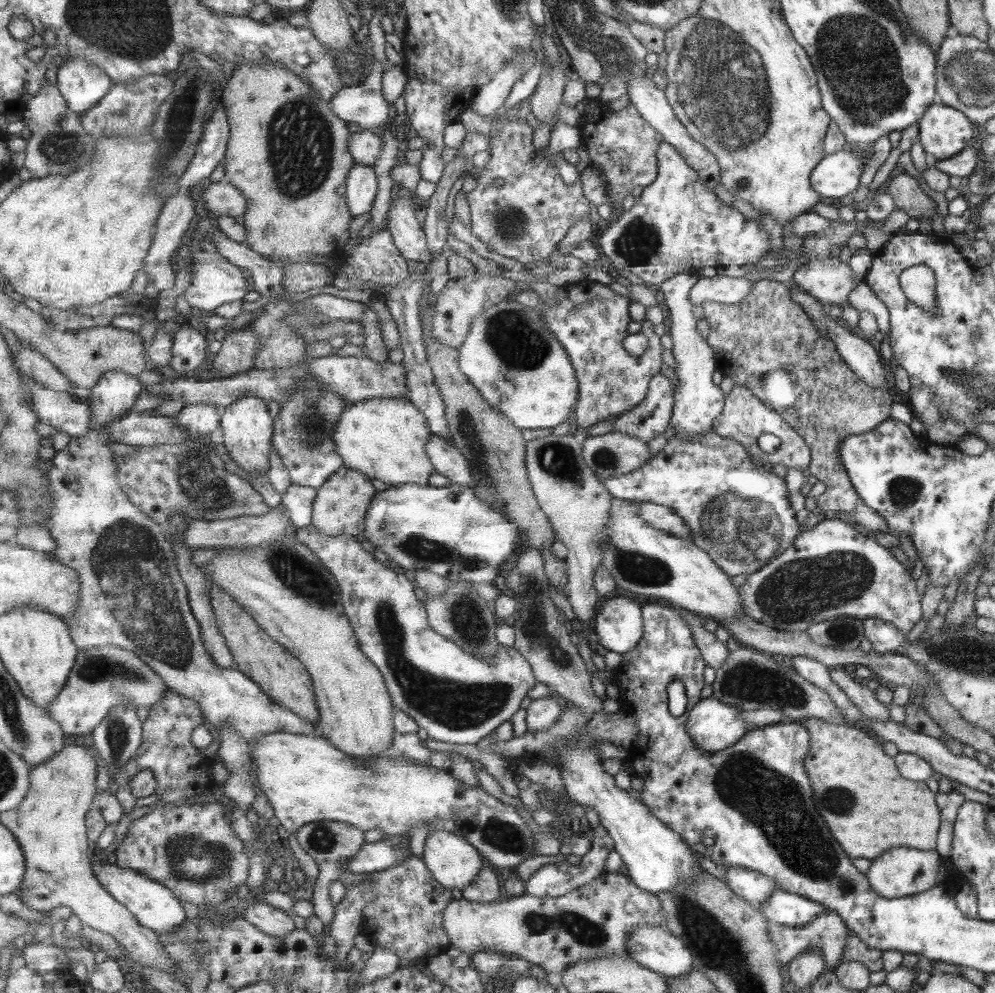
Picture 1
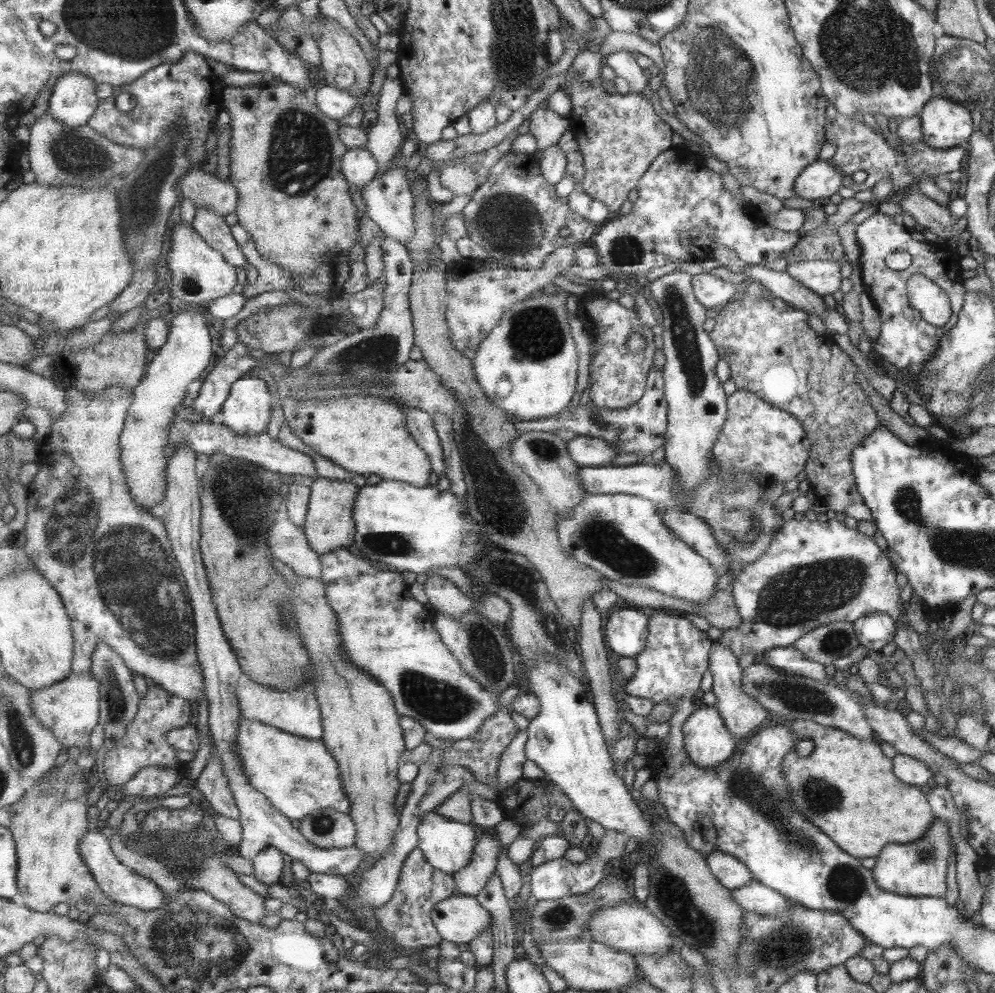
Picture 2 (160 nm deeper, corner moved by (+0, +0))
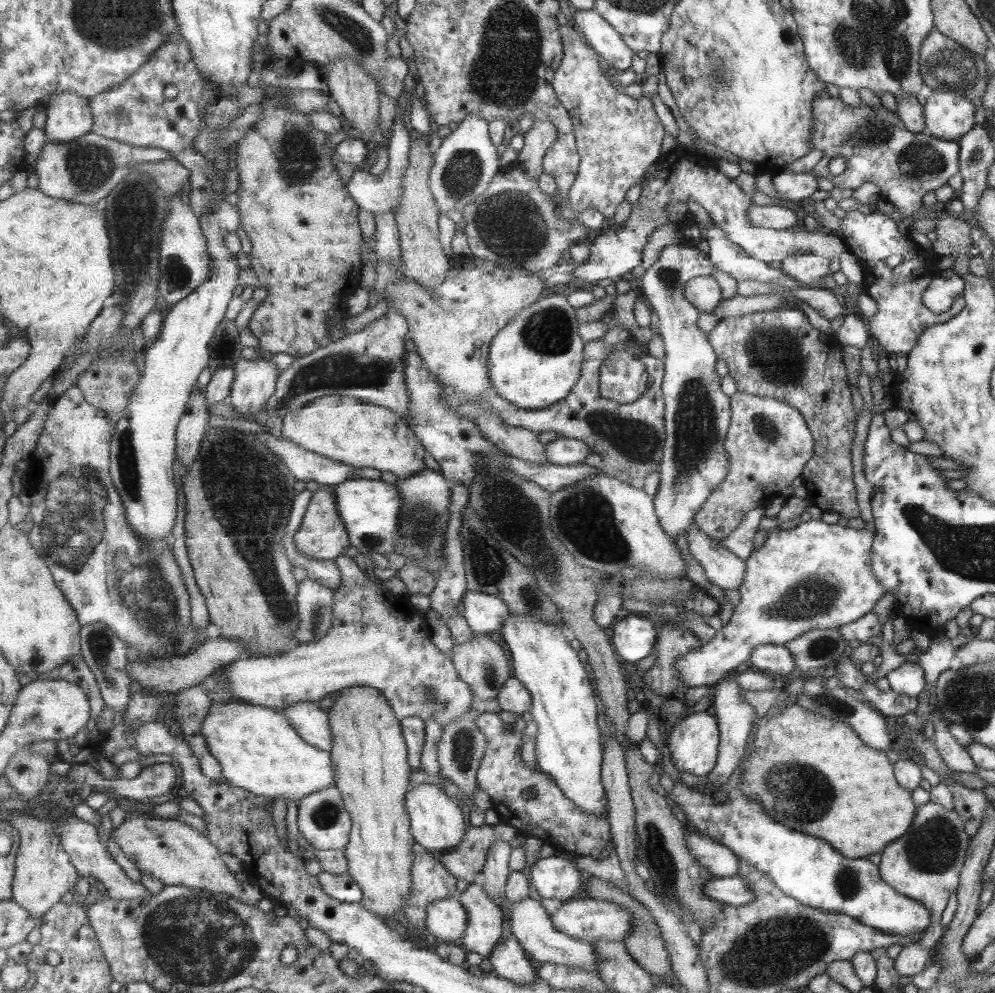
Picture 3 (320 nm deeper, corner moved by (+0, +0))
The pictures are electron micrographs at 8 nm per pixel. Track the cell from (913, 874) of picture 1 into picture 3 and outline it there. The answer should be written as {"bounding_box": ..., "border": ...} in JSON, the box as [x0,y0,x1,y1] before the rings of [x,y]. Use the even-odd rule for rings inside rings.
{"bounding_box":[878,801,970,949],"border":[[[931,801],[918,807],[915,818],[911,826],[902,834],[897,842],[889,843],[881,854],[881,861],[878,864],[880,875],[889,884],[892,885],[898,893],[904,894],[913,900],[920,901],[928,912],[931,913],[931,924],[924,928],[923,936],[918,940],[923,948],[930,949],[943,933],[943,927],[940,925],[940,916],[948,904],[948,900],[956,892],[959,886],[960,871],[963,870],[965,860],[967,859],[967,848],[970,842],[969,836],[964,831],[964,821],[954,809],[946,809],[940,804]]]}

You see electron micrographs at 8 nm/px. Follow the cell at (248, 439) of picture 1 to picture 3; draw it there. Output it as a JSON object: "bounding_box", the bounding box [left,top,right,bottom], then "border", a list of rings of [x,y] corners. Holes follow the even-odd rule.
{"bounding_box":[229,357,281,415],"border":[[[241,357],[233,367],[236,372],[236,380],[233,384],[229,401],[235,411],[250,415],[252,412],[264,410],[269,398],[275,394],[281,371],[277,369],[277,366],[271,360],[267,361],[262,358],[248,360]]]}

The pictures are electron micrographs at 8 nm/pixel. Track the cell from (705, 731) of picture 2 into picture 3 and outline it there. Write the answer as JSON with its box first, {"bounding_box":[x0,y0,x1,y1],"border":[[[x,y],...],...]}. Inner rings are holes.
{"bounding_box":[664,711,719,776],"border":[[[710,711],[688,714],[677,723],[668,736],[664,749],[671,752],[674,766],[681,772],[705,776],[716,764],[719,748],[719,726],[715,716]]]}

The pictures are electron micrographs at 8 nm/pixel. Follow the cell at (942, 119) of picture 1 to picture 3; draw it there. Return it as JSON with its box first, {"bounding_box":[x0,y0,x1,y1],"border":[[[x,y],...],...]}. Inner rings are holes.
{"bounding_box":[922,88,973,140],"border":[[[945,88],[927,91],[922,100],[926,133],[937,140],[959,140],[967,134],[973,120],[973,106],[968,98],[963,98]]]}

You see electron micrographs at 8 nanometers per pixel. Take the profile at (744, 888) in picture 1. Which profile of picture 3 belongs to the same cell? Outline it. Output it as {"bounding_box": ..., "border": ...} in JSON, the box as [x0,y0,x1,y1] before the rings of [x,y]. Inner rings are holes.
{"bounding_box":[685,828,740,878],"border":[[[693,828],[685,829],[685,836],[693,858],[708,869],[713,877],[723,878],[735,875],[739,870],[740,862],[732,849],[711,840],[708,836],[703,836]]]}

